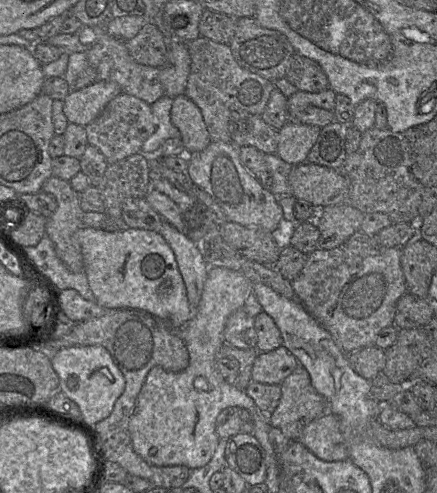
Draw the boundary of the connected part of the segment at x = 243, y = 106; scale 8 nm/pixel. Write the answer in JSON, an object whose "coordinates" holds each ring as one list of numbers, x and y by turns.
{"coordinates":[[199,36,187,43,191,65,185,95,201,110,211,141,231,142,229,118,233,111,260,116,266,108,273,82,242,68,234,59,228,44]]}

